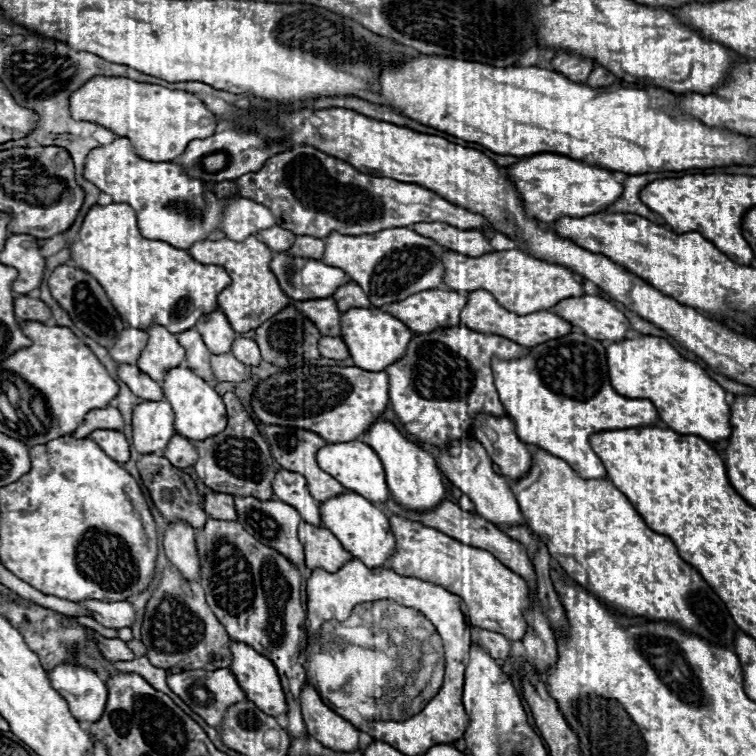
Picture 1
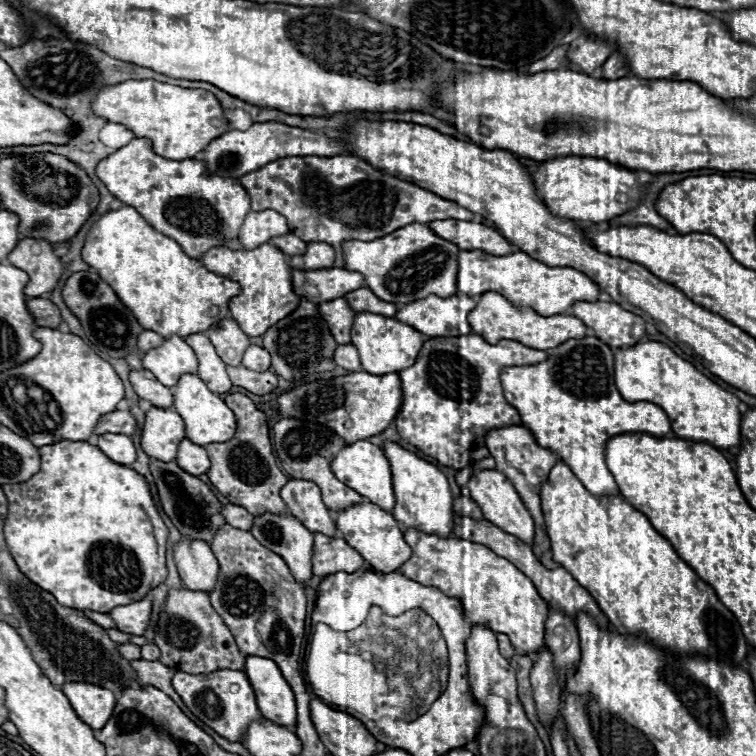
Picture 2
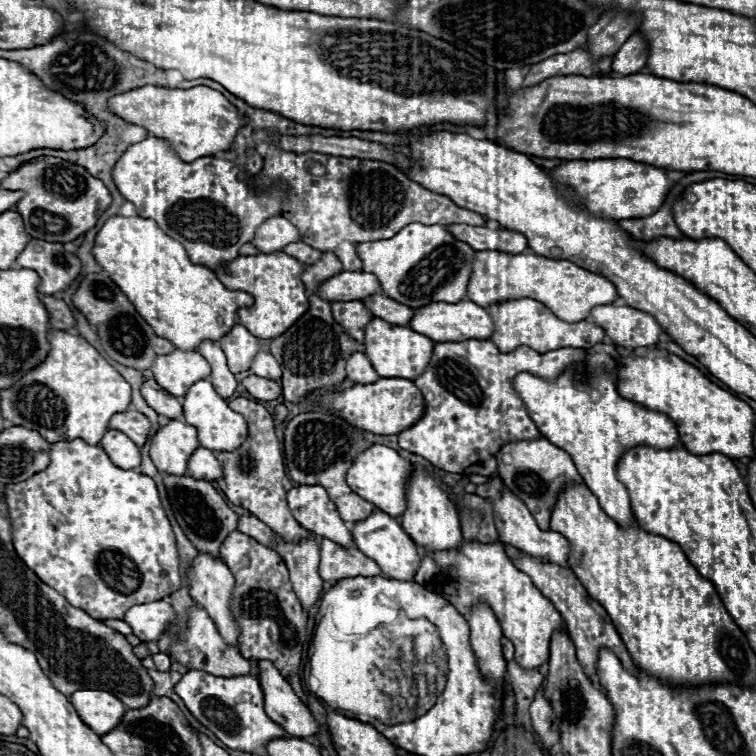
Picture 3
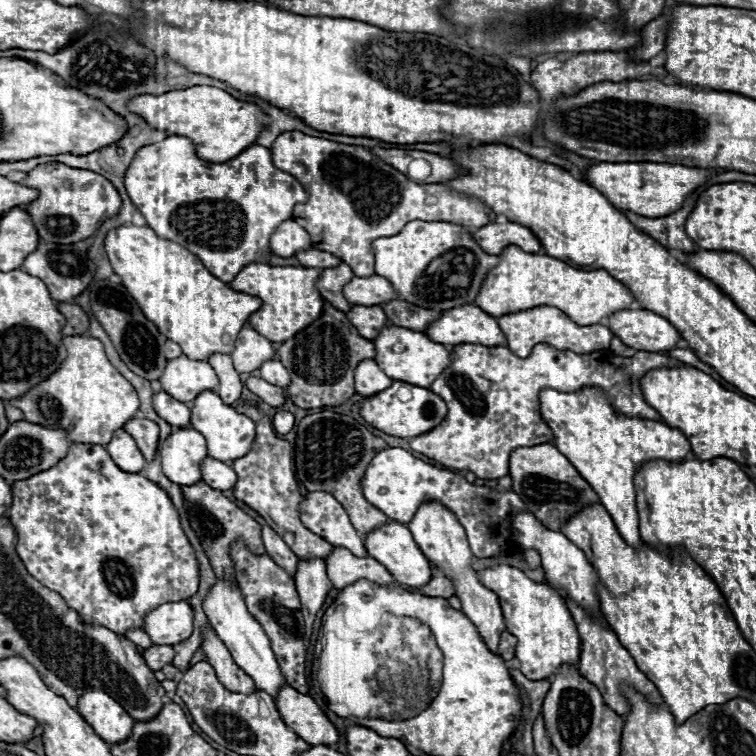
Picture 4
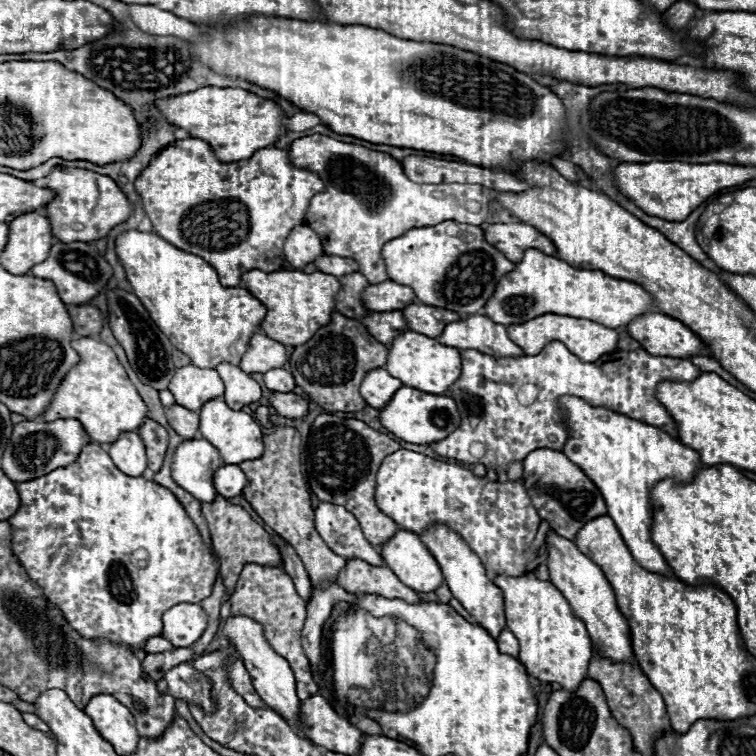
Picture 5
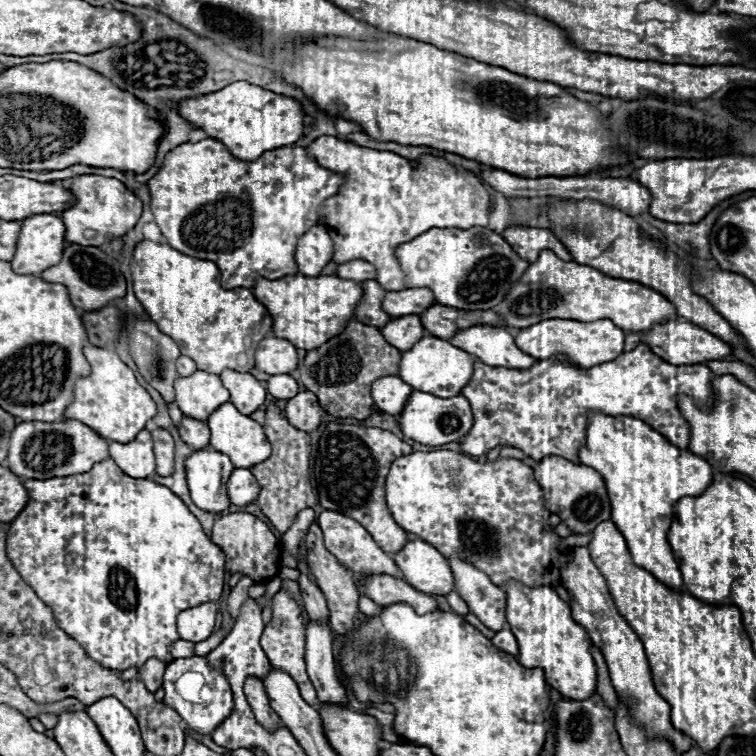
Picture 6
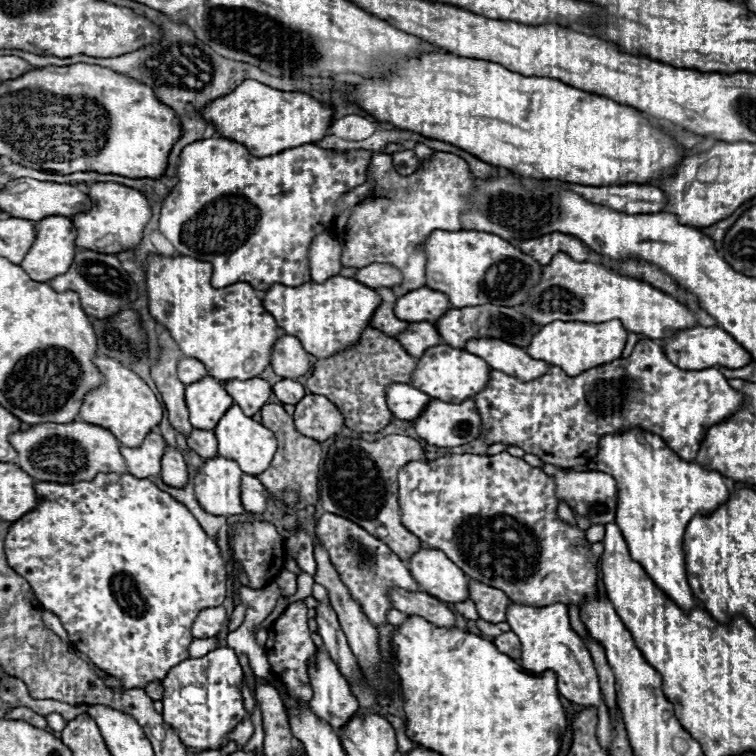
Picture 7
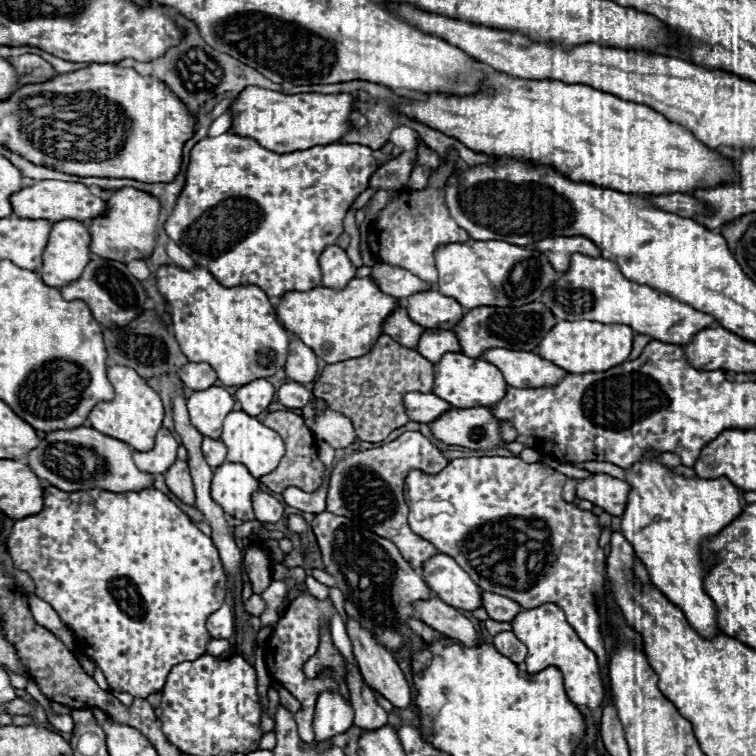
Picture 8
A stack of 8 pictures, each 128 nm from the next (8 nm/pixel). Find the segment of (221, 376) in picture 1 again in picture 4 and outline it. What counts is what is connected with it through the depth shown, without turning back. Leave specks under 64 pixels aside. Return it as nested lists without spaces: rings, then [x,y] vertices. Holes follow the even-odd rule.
[[[250,376],[250,378],[246,380],[246,388],[248,388],[250,392],[254,392],[258,398],[262,398],[266,404],[276,406],[276,408],[282,406],[284,400],[286,400],[286,394],[284,394],[282,388],[272,386],[272,384],[264,382],[262,378],[254,378],[254,376]]]

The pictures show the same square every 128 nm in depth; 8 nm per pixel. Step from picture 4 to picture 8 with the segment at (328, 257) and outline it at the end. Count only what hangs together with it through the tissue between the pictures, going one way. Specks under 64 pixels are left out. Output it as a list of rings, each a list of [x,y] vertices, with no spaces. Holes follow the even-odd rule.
[[[374,264],[370,278],[380,286],[380,290],[384,290],[384,294],[394,298],[408,298],[408,294],[416,294],[416,290],[428,290],[428,286],[436,288],[434,284],[422,282],[408,270],[390,264]]]

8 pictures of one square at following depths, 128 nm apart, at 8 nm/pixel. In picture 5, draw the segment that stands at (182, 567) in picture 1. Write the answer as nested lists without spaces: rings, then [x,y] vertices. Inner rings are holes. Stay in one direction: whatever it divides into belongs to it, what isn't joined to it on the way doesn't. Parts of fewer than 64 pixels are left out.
[[[228,616],[222,632],[228,638],[228,642],[236,648],[236,652],[238,652],[240,660],[244,662],[244,666],[252,678],[252,684],[254,684],[256,692],[260,694],[260,698],[264,700],[264,704],[272,706],[276,712],[280,712],[292,726],[298,726],[298,722],[300,722],[300,698],[296,696],[294,674],[290,670],[290,664],[280,654],[276,654],[272,650],[272,646],[268,644],[262,624],[258,624],[256,620],[248,618],[248,616]]]

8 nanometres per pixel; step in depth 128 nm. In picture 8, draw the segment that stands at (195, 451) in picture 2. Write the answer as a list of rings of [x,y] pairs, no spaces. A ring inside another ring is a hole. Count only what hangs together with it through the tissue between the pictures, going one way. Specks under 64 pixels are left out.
[[[262,490],[252,494],[252,508],[260,522],[278,522],[284,518],[284,504]]]

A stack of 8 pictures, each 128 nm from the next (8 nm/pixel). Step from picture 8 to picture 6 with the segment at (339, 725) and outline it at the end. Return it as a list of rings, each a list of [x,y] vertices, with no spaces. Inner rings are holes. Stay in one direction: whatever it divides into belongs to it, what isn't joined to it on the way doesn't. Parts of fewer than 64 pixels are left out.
[[[310,620],[306,626],[306,668],[320,702],[346,704],[346,688],[336,674],[332,654],[332,630],[318,620]]]

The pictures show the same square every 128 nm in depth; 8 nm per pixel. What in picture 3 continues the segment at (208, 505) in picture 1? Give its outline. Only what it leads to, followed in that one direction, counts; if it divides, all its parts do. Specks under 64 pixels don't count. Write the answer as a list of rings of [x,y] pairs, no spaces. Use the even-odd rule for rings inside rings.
[[[240,516],[238,518],[238,530],[242,534],[256,538],[258,542],[262,542],[268,548],[274,548],[272,546],[272,530],[262,520],[258,520],[256,516]]]

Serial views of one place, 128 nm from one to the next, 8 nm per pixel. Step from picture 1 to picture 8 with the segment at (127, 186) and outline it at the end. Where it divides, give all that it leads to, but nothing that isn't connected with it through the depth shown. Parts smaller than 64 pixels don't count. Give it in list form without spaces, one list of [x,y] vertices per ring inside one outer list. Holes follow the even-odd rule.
[[[226,132],[216,138],[204,138],[190,150],[190,162],[186,168],[186,186],[182,188],[180,196],[176,198],[176,206],[174,206],[172,214],[164,222],[164,230],[184,252],[188,252],[194,258],[196,264],[204,266],[226,288],[254,284],[254,286],[262,288],[266,292],[266,296],[280,296],[288,290],[292,290],[292,292],[312,290],[312,286],[320,286],[320,280],[322,280],[318,258],[320,258],[324,246],[334,244],[336,238],[342,234],[342,230],[344,230],[342,220],[344,220],[350,204],[354,202],[354,198],[368,188],[368,180],[370,180],[372,172],[374,172],[372,150],[368,146],[360,146],[360,144],[328,144],[328,146],[312,146],[308,150],[298,150],[298,152],[290,152],[290,154],[274,154],[274,152],[262,148],[256,140],[240,138],[232,132]]]

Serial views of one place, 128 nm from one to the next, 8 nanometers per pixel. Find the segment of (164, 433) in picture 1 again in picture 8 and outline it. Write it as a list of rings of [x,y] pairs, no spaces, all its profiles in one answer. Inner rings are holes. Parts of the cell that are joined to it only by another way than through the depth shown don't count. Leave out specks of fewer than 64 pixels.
[[[224,462],[214,470],[210,496],[230,516],[242,522],[256,520],[252,510],[252,492],[258,490],[260,482],[250,476],[244,464]]]

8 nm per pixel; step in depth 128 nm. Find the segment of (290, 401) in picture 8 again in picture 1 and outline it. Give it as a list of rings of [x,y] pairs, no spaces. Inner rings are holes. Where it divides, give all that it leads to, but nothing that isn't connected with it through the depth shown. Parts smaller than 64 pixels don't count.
[[[236,336],[236,338],[234,338],[232,354],[234,354],[236,358],[240,358],[240,362],[244,362],[244,364],[248,364],[248,366],[258,366],[260,360],[262,360],[256,342],[250,340],[250,338],[244,338],[244,336]]]

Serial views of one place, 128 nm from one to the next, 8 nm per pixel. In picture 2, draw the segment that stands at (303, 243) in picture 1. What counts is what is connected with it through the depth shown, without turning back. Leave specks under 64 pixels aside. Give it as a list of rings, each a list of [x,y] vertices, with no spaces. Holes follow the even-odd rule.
[[[308,242],[304,254],[290,256],[290,266],[298,270],[332,268],[332,264],[334,264],[334,248],[326,242]]]

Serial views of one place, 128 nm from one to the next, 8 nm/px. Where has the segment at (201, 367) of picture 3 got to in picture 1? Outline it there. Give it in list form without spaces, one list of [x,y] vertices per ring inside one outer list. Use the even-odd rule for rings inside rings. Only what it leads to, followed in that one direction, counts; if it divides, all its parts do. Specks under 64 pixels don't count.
[[[150,324],[146,328],[146,334],[148,334],[148,342],[140,352],[136,366],[152,380],[160,382],[164,380],[164,370],[170,370],[172,366],[180,366],[186,360],[186,352],[178,344],[176,336],[158,324]]]

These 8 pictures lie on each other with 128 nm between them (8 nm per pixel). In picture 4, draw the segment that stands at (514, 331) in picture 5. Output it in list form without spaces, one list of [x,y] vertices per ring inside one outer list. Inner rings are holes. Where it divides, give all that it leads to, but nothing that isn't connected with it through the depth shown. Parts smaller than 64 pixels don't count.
[[[536,306],[530,310],[506,314],[506,316],[498,318],[498,324],[506,336],[506,346],[520,358],[524,358],[524,354],[528,354],[528,350],[532,350],[532,346],[536,346],[536,344],[550,344],[550,346],[556,346],[556,350],[572,350],[578,354],[590,354],[590,352],[608,348],[610,340],[614,336],[602,324],[578,326],[564,312],[560,312],[554,306]]]

